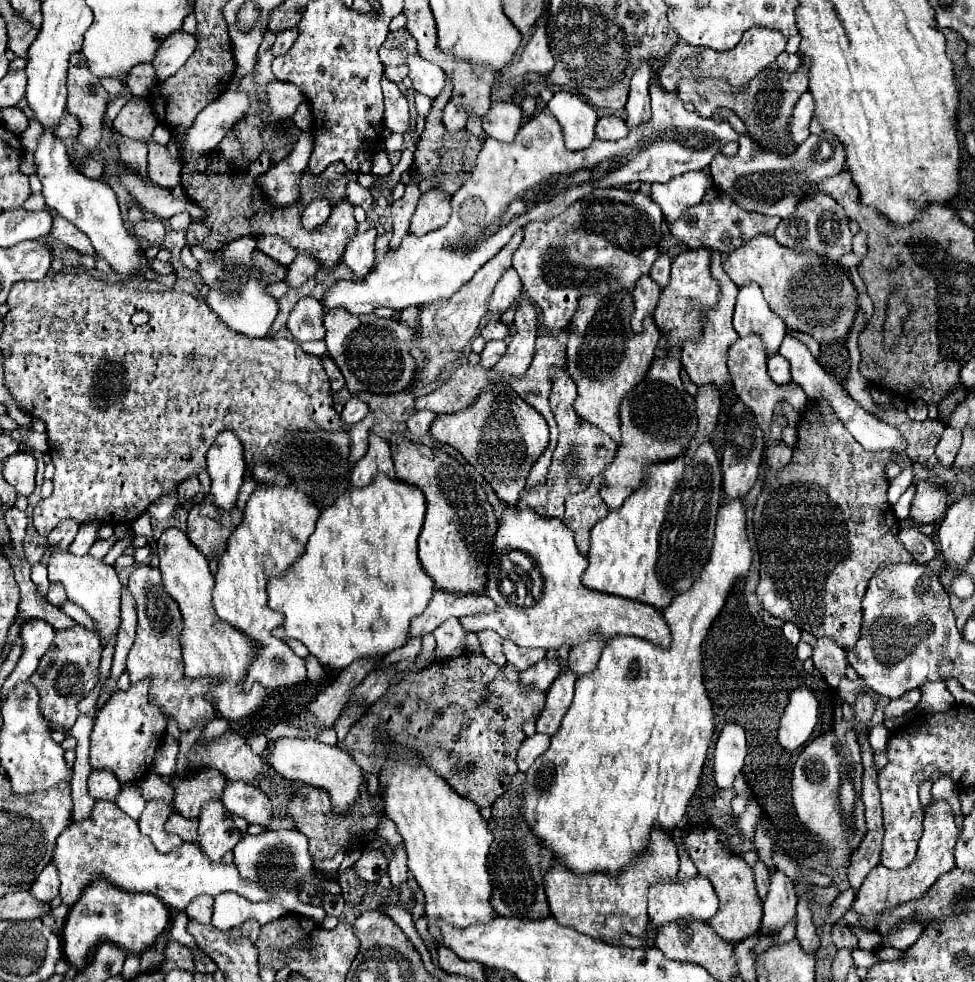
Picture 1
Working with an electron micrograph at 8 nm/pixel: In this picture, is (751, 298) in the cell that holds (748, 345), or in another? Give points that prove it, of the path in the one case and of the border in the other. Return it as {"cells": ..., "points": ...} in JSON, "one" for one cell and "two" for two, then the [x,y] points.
{"cells":"two","points":[[738,337],[748,336],[752,333],[760,333],[760,335],[764,336],[762,341],[765,345],[765,350],[767,353]]}

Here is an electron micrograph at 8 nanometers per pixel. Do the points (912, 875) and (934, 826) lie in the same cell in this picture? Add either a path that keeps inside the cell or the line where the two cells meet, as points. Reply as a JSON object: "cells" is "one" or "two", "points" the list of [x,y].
{"cells":"one","points":[[917,877]]}

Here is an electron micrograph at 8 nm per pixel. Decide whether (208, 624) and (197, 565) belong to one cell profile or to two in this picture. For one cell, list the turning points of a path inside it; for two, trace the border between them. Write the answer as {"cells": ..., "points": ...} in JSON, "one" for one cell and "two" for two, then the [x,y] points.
{"cells":"one","points":[[193,594]]}

